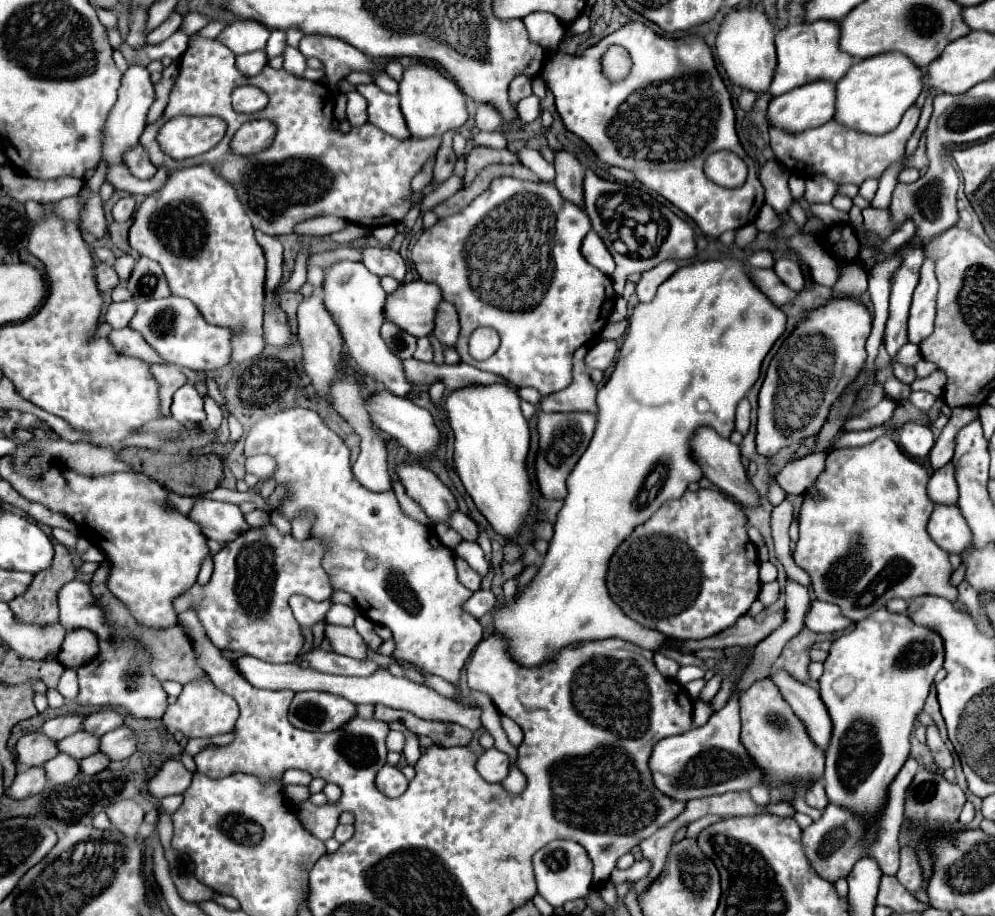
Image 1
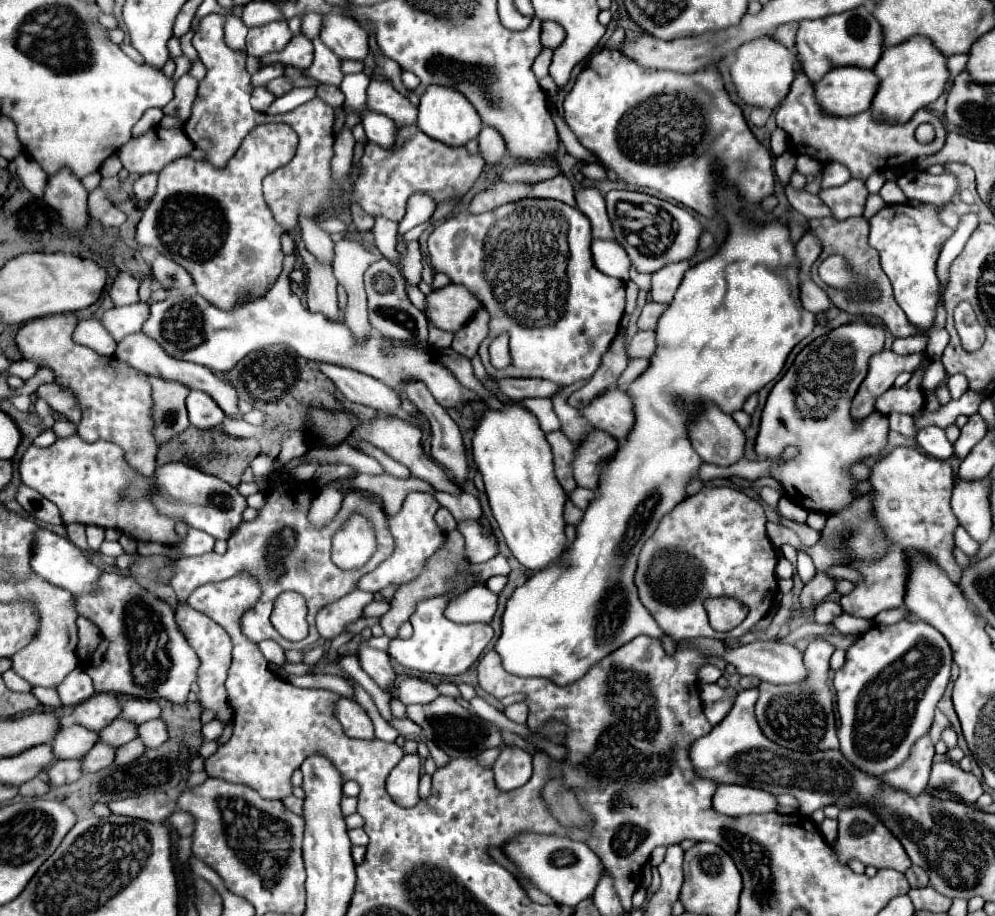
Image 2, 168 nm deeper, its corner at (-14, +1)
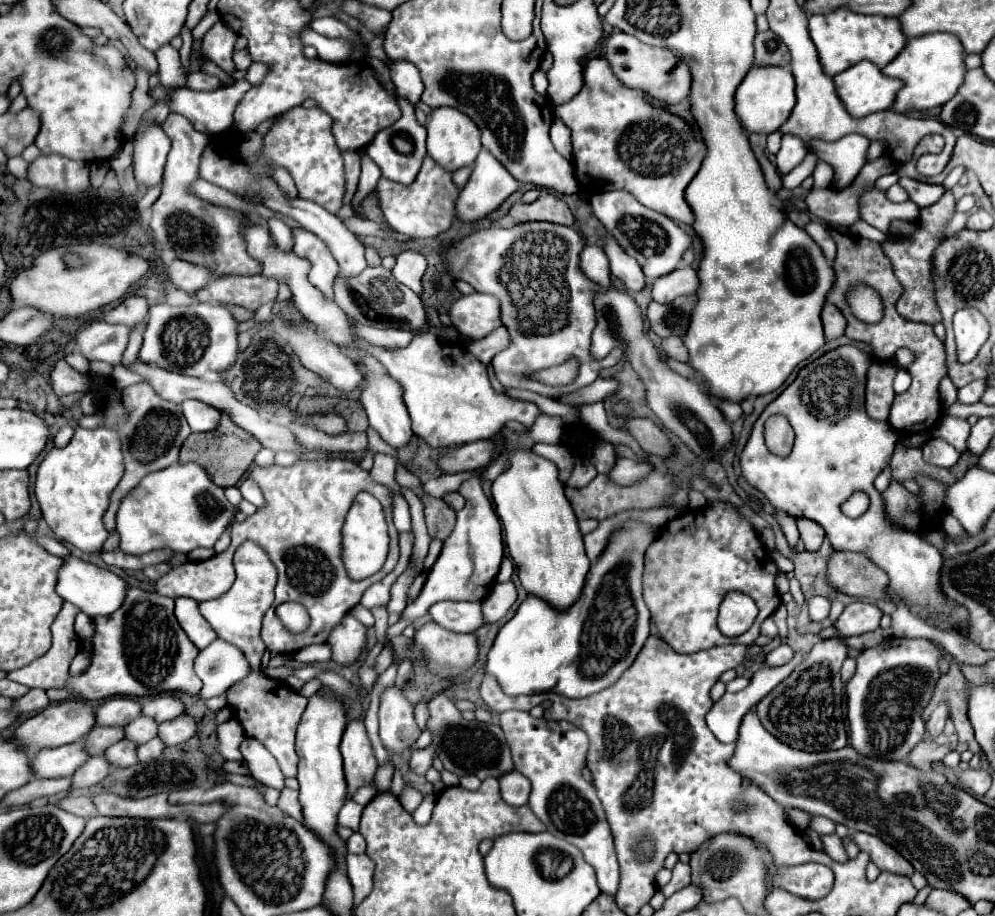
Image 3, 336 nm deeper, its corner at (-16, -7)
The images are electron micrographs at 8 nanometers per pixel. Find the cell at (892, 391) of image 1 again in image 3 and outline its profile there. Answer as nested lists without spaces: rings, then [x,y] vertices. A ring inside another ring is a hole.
[[[898,369],[896,377],[894,377],[894,391],[904,393],[908,387],[910,387],[910,375],[904,369]]]

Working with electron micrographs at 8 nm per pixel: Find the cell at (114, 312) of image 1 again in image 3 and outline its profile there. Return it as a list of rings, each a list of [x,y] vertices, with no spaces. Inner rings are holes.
[[[94,321],[76,335],[78,351],[88,361],[104,361],[110,365],[120,365],[122,353],[128,345],[128,327],[110,325],[104,321]]]

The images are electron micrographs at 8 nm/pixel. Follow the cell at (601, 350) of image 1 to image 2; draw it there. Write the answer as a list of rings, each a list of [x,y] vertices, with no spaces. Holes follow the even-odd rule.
[[[638,331],[632,341],[628,343],[628,359],[638,359],[638,357],[650,357],[654,353],[654,331]]]

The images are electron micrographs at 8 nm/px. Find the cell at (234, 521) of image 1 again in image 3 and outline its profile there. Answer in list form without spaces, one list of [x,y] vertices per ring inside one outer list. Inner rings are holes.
[[[174,463],[142,479],[122,499],[116,513],[116,531],[120,535],[120,549],[130,555],[144,555],[164,547],[190,553],[198,547],[212,547],[234,515],[236,509],[224,499],[224,489],[212,483],[204,467],[196,463]]]

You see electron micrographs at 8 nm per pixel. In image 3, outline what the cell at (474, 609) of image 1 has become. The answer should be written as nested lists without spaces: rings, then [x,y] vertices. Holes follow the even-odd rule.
[[[440,601],[430,607],[434,623],[454,633],[474,633],[484,625],[480,603],[460,603],[460,601]]]

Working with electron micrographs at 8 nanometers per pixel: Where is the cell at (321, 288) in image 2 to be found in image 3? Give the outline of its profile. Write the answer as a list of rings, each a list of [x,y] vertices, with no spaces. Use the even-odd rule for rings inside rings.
[[[302,227],[292,229],[292,237],[294,237],[296,255],[312,261],[308,281],[314,287],[318,287],[320,291],[324,291],[324,295],[328,295],[328,299],[332,299],[332,283],[338,275],[338,263],[332,257],[328,245],[318,235],[314,235]]]

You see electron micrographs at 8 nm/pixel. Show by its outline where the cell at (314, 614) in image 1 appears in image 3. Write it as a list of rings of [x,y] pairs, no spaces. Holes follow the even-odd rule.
[[[348,613],[342,623],[332,629],[328,643],[332,647],[332,661],[350,667],[358,661],[362,651],[366,651],[366,627]]]

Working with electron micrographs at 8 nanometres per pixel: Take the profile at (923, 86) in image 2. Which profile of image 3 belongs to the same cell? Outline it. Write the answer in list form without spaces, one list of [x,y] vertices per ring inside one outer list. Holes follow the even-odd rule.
[[[932,33],[924,37],[912,37],[902,49],[902,53],[884,67],[886,75],[904,81],[904,87],[898,91],[892,109],[898,113],[924,111],[924,109],[940,107],[946,101],[950,101],[964,83],[964,75],[966,75],[964,57],[966,57],[964,47],[960,39],[952,33]]]

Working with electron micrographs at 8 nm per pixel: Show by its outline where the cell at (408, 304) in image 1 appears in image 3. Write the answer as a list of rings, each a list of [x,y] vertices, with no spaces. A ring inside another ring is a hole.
[[[472,293],[450,307],[454,327],[470,339],[482,339],[502,325],[500,301],[494,295]]]

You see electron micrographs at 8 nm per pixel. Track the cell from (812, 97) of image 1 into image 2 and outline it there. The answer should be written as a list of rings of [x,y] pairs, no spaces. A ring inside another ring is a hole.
[[[836,67],[814,83],[814,97],[824,115],[852,117],[870,107],[878,79],[870,69]]]

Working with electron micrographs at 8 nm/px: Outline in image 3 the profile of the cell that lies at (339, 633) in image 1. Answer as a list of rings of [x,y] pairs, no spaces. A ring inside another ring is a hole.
[[[388,687],[380,697],[380,739],[386,749],[400,755],[410,749],[420,737],[420,727],[414,721],[414,709],[404,699],[402,691]]]

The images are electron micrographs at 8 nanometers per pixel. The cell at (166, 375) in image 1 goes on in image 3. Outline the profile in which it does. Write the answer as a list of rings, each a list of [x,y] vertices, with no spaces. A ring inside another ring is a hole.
[[[138,383],[138,385],[124,389],[122,401],[124,401],[128,415],[126,415],[126,421],[118,423],[116,431],[118,431],[122,455],[124,455],[124,477],[118,483],[118,487],[112,491],[110,507],[104,515],[104,525],[106,525],[108,533],[112,533],[116,529],[116,511],[120,507],[122,497],[126,497],[126,493],[130,489],[134,489],[148,473],[166,469],[168,465],[176,463],[180,447],[186,441],[186,437],[190,435],[190,427],[188,427],[186,419],[182,417],[180,405],[160,399],[148,383]]]

